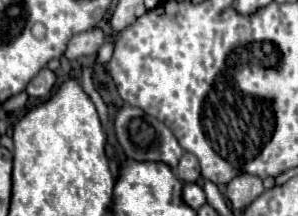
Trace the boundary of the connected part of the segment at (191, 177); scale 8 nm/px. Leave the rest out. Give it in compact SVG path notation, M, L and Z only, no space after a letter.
M185 152L179 166L175 168L175 176L181 180L181 182L199 182L201 178L201 168L199 168L199 162L193 154Z

